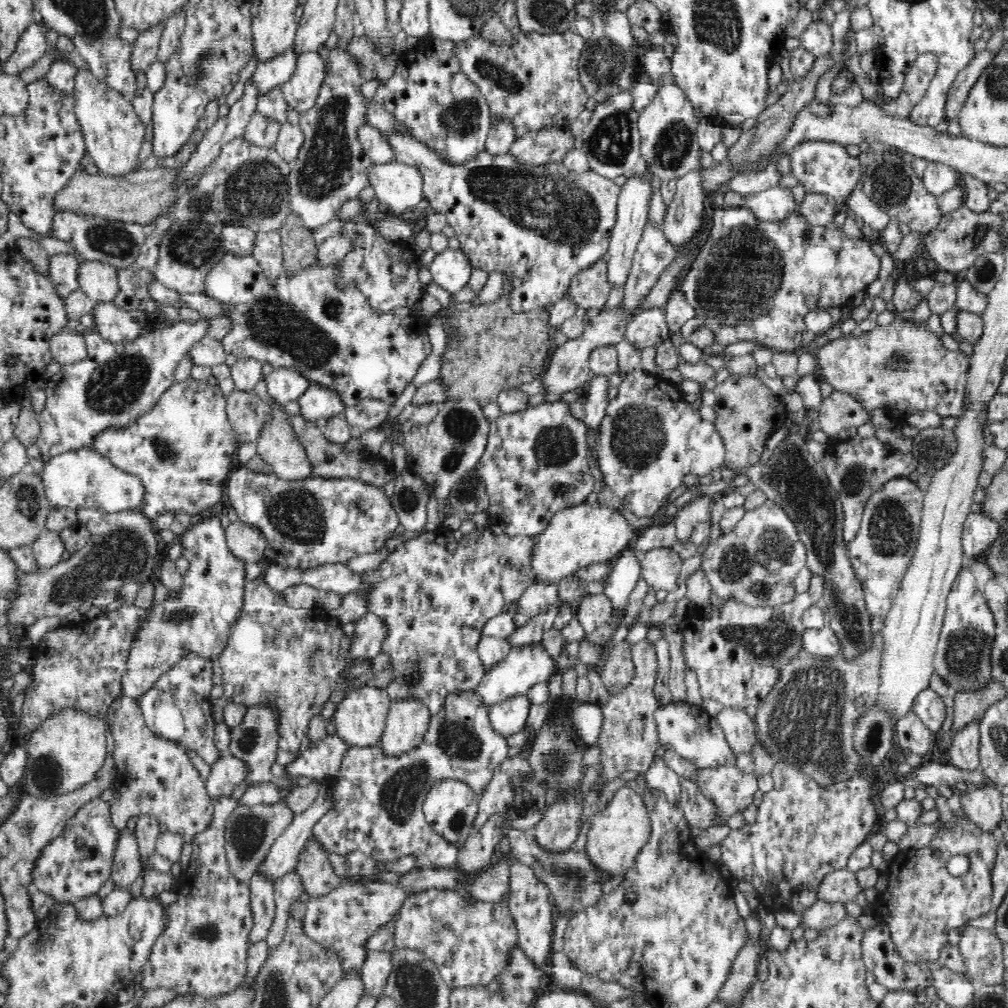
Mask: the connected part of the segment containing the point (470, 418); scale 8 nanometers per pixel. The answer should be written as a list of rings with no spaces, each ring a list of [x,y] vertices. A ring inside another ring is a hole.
[[[464,398],[439,403],[438,414],[430,424],[414,425],[410,432],[403,434],[406,468],[427,484],[430,493],[442,500],[460,479],[475,469],[485,451],[488,433],[489,422],[476,400]]]

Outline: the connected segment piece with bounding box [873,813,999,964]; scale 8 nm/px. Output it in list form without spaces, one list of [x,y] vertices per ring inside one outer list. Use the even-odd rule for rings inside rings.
[[[966,813],[957,816],[952,826],[948,826],[944,820],[938,820],[933,837],[927,847],[928,850],[938,850],[938,856],[922,849],[907,849],[899,853],[891,860],[886,875],[888,885],[880,893],[873,904],[875,918],[887,926],[890,938],[896,952],[906,961],[912,963],[929,964],[936,962],[943,953],[948,942],[948,932],[952,929],[960,930],[967,925],[969,920],[978,918],[990,912],[992,906],[991,874],[997,857],[998,840],[992,831],[978,827]],[[952,856],[965,856],[970,868],[962,876],[952,876],[948,871],[948,860]]]

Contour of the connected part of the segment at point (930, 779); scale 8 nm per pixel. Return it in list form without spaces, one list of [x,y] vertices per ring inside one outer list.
[[[926,761],[921,766],[914,768],[913,775],[918,782],[928,784],[930,787],[945,784],[954,789],[958,783],[964,783],[968,786],[976,785],[977,787],[984,786],[987,781],[980,769],[966,770],[952,764],[943,765],[932,761]]]

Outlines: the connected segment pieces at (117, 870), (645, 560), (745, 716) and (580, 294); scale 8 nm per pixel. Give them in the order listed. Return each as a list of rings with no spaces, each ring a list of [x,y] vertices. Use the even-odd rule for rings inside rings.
[[[120,830],[111,873],[114,889],[130,890],[130,886],[141,876],[140,859],[133,830]]]
[[[660,548],[640,554],[641,576],[660,595],[678,589],[683,560],[672,549]]]
[[[725,707],[716,716],[716,721],[722,726],[734,753],[751,752],[752,745],[757,740],[757,728],[744,707]]]
[[[598,260],[588,270],[582,270],[571,280],[565,296],[570,296],[570,301],[576,307],[584,309],[604,309],[609,292],[612,289],[606,278],[606,263]]]

